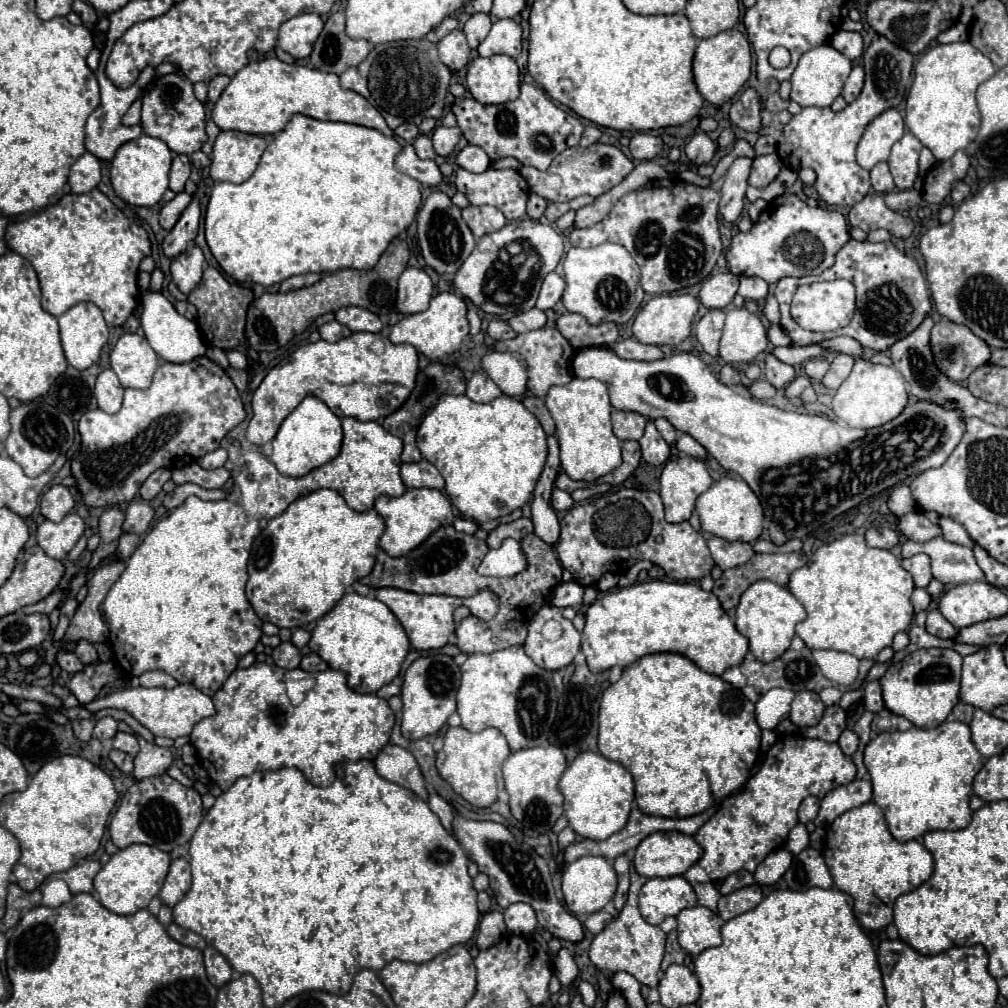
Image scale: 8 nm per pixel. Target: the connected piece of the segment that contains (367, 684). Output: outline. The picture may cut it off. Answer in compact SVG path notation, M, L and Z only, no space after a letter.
M350 592L316 622L308 648L310 652L318 654L330 668L346 672L348 686L352 690L368 694L378 692L398 676L410 644L402 624L386 604L376 598Z

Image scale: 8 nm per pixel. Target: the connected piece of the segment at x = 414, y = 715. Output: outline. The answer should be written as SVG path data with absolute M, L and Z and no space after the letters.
M430 654L412 662L404 674L402 684L402 736L418 740L430 734L436 734L450 714L456 712L456 690L460 688L460 668L450 656Z

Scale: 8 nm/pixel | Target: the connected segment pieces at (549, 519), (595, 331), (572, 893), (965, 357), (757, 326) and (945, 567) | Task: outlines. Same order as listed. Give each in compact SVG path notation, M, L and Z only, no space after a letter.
M548 436L548 460L542 470L542 476L534 490L532 500L532 522L534 522L534 534L554 546L560 538L560 522L556 512L550 506L550 492L554 488L556 472L560 466L560 452L558 452L558 440L556 436Z
M562 314L556 320L556 328L574 348L586 346L612 346L618 340L618 328L614 322L602 322L588 326L586 318L580 314Z
M600 856L578 858L562 874L562 892L570 912L598 912L616 892L616 870L612 862Z
M946 318L934 324L930 346L936 366L954 382L966 380L990 358L990 346L984 340L974 336L970 328Z
M734 308L726 314L726 326L720 340L720 358L726 364L752 362L768 346L768 334L762 320L746 308Z
M942 536L928 542L906 540L902 544L902 558L910 558L920 552L930 556L932 574L942 584L962 584L962 582L984 580L984 574L978 568L972 550L966 546L948 542Z

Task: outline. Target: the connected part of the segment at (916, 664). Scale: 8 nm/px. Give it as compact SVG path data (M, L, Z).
M930 648L916 650L904 660L892 664L888 672L880 678L884 704L890 712L908 718L918 728L940 726L952 708L958 704L960 694L960 672L962 656L950 648Z

